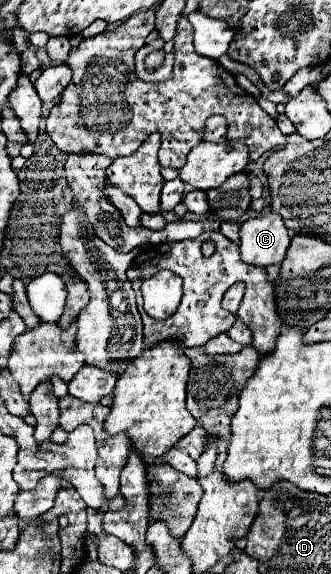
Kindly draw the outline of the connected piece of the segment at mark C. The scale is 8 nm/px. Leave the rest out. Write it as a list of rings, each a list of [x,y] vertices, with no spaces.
[[[278,213],[258,215],[242,223],[240,259],[248,265],[268,267],[282,263],[290,245],[290,233]]]

